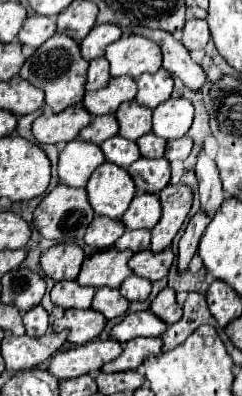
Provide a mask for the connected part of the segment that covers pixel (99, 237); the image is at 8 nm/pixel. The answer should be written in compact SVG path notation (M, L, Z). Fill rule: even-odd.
M95 216L85 232L85 244L93 250L105 250L111 248L117 238L125 232L125 224L121 220L113 220L107 216Z

